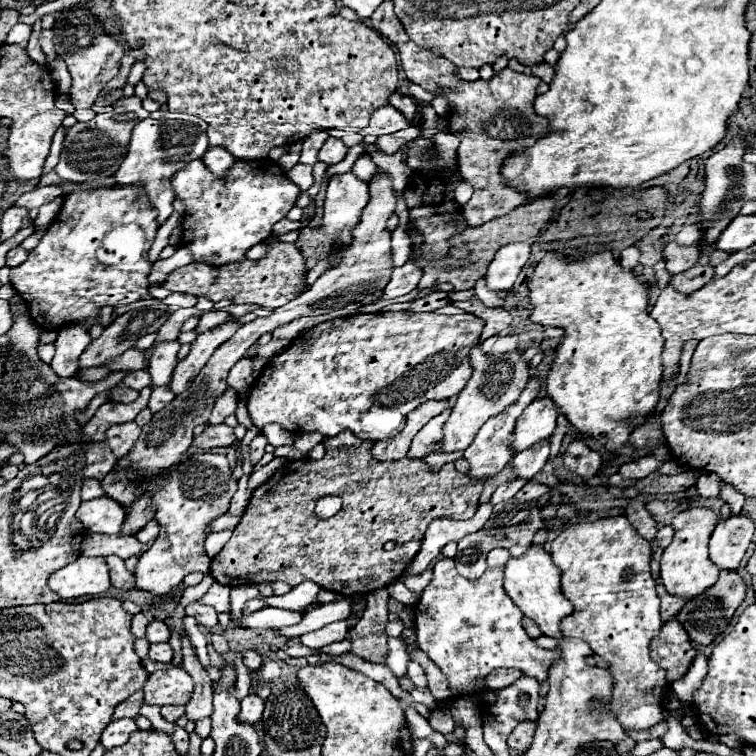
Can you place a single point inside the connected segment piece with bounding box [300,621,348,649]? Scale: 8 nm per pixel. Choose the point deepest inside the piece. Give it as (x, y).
(328, 634)

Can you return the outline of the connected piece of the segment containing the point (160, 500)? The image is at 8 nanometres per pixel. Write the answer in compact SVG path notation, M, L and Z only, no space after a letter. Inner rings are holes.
M196 453L196 455L188 457L186 461L182 461L180 465L176 465L174 469L170 469L170 473L166 473L166 477L146 485L146 493L152 493L152 503L158 507L154 519L160 523L160 535L156 537L154 545L138 559L134 575L136 575L136 587L140 591L148 591L150 595L160 597L160 595L166 595L172 589L176 589L188 573L194 573L194 571L208 573L210 571L210 559L204 553L204 541L206 541L206 535L208 535L206 527L216 517L220 517L228 511L230 499L236 493L236 479L232 477L232 469L230 469L228 459L224 455ZM160 481L164 481L166 485L158 489Z

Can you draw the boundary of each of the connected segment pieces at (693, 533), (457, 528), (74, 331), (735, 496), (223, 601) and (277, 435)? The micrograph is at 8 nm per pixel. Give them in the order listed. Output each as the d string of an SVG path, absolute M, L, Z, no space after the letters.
M706 507L686 509L672 519L672 527L676 529L676 535L672 543L664 549L664 555L660 561L660 579L668 593L690 601L702 595L708 587L712 587L718 581L720 569L708 559L708 539L716 523L718 523L718 517L714 515L714 511Z
M484 503L478 507L476 515L468 521L454 521L454 519L434 519L430 525L428 525L428 531L426 531L426 537L422 541L422 549L418 553L418 557L414 557L414 561L410 563L404 576L414 575L414 573L422 573L428 563L440 555L442 547L446 543L450 543L452 539L458 541L462 539L464 535L468 533L474 533L478 529L484 527L484 523L488 521L492 513L492 503Z
M66 325L58 331L56 355L50 363L52 371L60 377L74 377L78 371L78 359L82 351L90 345L90 335L84 325Z
M720 483L720 487L722 487L722 491L720 491L720 499L722 501L726 501L728 505L730 505L730 511L734 513L734 515L738 515L738 513L742 513L742 505L744 505L744 495L742 493L738 493L732 485L728 485L728 483Z
M214 583L214 585L210 587L210 591L204 595L202 603L212 605L218 613L230 613L230 619L234 621L232 609L230 609L230 587L228 587L228 585Z
M276 423L266 425L266 427L262 429L262 435L266 435L266 437L268 437L268 443L270 443L270 445L274 445L274 447L294 443L294 433L290 433L290 431L282 429L282 427L280 427L280 425L276 425Z

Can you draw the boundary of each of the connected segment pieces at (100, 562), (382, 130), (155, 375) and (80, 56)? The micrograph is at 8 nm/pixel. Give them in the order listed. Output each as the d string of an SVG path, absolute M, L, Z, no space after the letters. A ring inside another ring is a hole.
M78 557L58 573L50 575L50 589L60 595L62 601L78 597L96 597L110 589L110 575L104 557Z
M384 105L372 113L368 127L360 133L362 135L388 135L388 133L404 129L406 125L408 125L408 119L398 109L394 109L392 105Z
M166 341L158 343L150 355L150 375L152 375L152 385L168 385L172 371L178 363L176 353L180 349L178 341Z
M72 5L56 15L56 23L52 27L54 49L58 57L68 65L68 71L72 75L72 87L68 91L68 97L76 109L90 107L98 99L106 83L118 75L120 61L126 53L126 49L114 37L102 31L98 23L100 19L88 13L84 5ZM80 45L88 45L88 47L80 47Z

